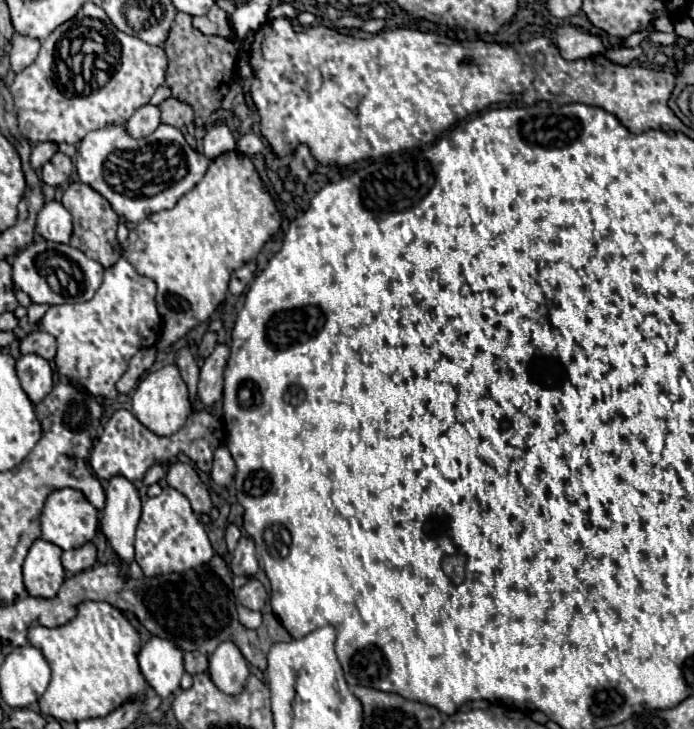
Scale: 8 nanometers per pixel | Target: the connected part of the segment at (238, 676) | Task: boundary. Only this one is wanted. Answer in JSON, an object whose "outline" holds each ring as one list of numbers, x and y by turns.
{"outline":[[222,642,208,658,208,674,224,694,240,694,250,676,246,658,234,642]]}

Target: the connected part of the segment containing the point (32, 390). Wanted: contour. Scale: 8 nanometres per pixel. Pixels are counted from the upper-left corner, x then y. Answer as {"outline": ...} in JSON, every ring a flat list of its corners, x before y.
{"outline":[[26,354,16,362,16,374,20,378,20,384,32,404,42,402,46,394,52,390,52,368,50,364,36,356,36,354]]}

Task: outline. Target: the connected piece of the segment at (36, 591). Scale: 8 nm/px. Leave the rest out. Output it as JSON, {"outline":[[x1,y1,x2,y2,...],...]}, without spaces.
{"outline":[[38,538,22,566,24,586,30,596,54,598,64,582,64,568,60,564,62,550,52,542]]}

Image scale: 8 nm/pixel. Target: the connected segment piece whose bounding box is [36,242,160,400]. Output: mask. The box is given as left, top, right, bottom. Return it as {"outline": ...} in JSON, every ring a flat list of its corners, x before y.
{"outline":[[118,242,114,244,114,248,120,258,116,260,116,264,112,264,110,268,104,270,102,286,98,288,98,292,94,294,92,300,82,302,82,304,50,306,48,312,44,314,44,318,40,318,40,322,36,324,36,330,42,330,42,324,44,324,44,330,48,334,52,334,58,342,58,354,56,354,58,374,78,382,84,390,88,390,96,398,112,398,112,400,118,396,116,382,126,372,128,360,140,348,154,346,160,336,160,314,158,314,156,302,154,302,156,284,150,278,144,278,134,270,134,266,124,256,124,248]]}

